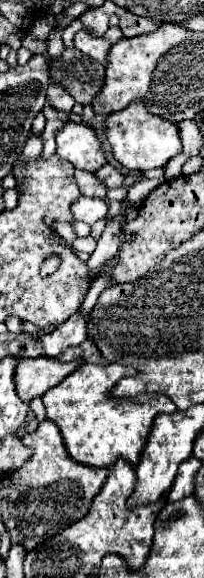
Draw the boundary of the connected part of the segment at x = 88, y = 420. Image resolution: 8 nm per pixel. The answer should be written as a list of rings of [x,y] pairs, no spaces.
[[[83,364],[43,396],[47,420],[57,424],[65,442],[65,450],[75,462],[83,466],[109,468],[115,460],[123,458],[131,466],[137,466],[149,440],[155,416],[175,412],[173,402],[161,394],[141,394],[119,400],[109,398],[109,388],[113,388],[119,378],[129,374],[135,374],[135,368],[123,364]]]

